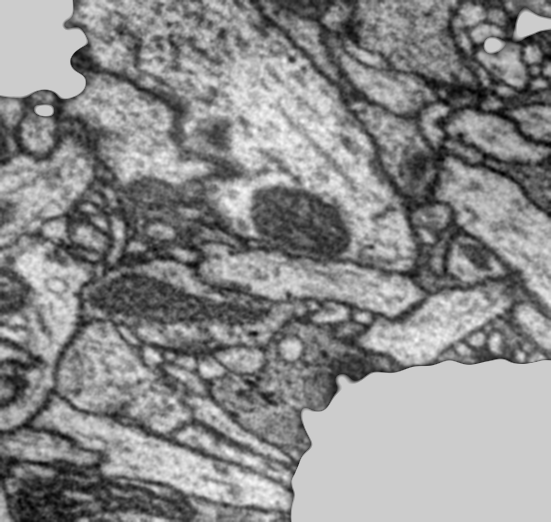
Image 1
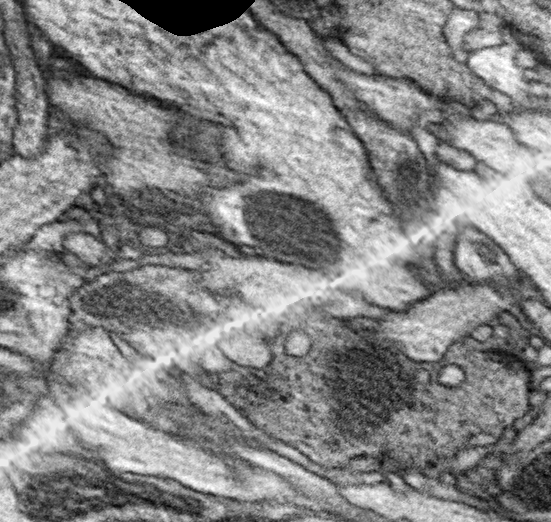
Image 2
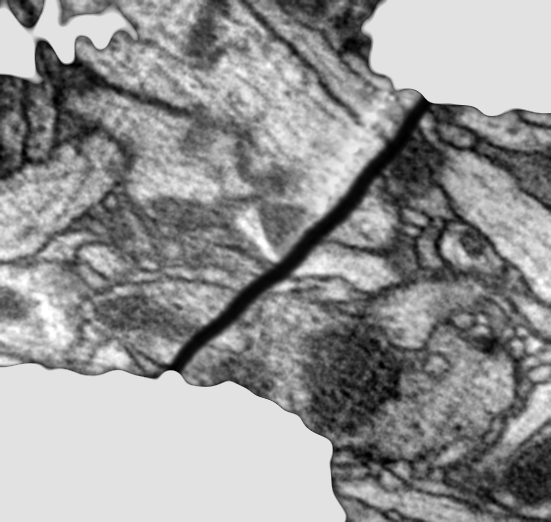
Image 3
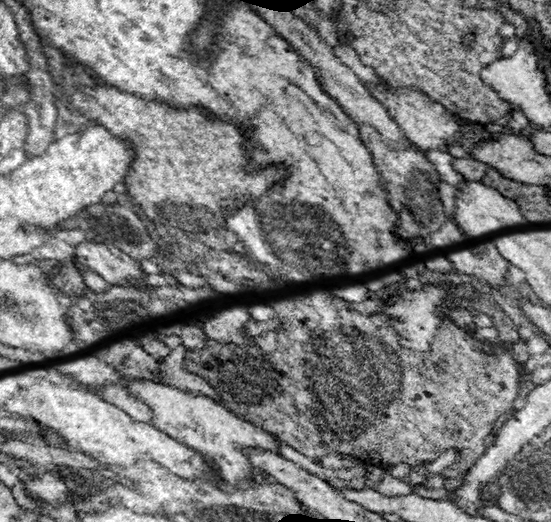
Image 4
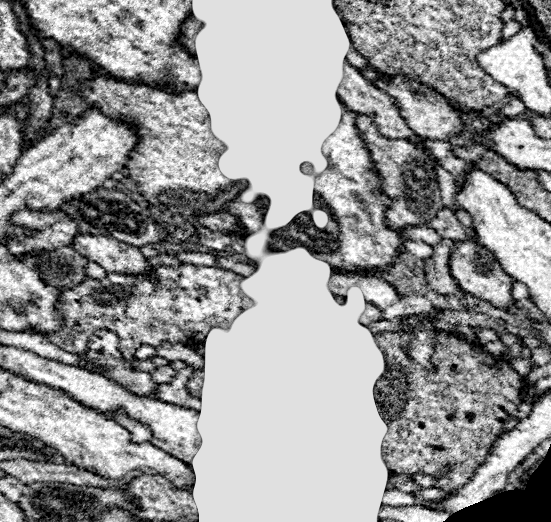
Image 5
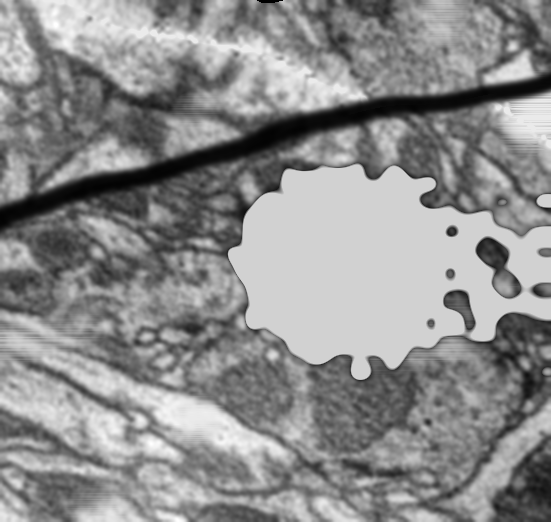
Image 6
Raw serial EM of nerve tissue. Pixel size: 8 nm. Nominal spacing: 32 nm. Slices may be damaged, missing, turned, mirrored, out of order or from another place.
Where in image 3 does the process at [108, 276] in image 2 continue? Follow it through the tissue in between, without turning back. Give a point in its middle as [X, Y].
[176, 323]

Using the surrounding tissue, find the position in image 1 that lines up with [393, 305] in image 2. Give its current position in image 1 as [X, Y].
[385, 311]

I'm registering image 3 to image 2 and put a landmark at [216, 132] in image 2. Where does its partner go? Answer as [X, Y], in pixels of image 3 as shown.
[229, 142]

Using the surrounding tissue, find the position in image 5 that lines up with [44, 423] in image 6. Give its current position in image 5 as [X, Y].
[42, 436]

